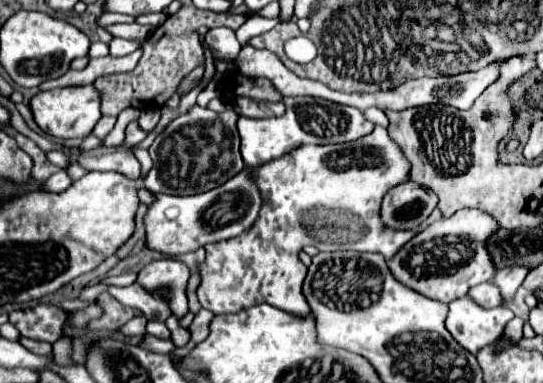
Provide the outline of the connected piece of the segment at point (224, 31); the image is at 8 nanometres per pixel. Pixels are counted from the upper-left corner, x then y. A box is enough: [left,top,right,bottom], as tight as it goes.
[203,27,241,63]

